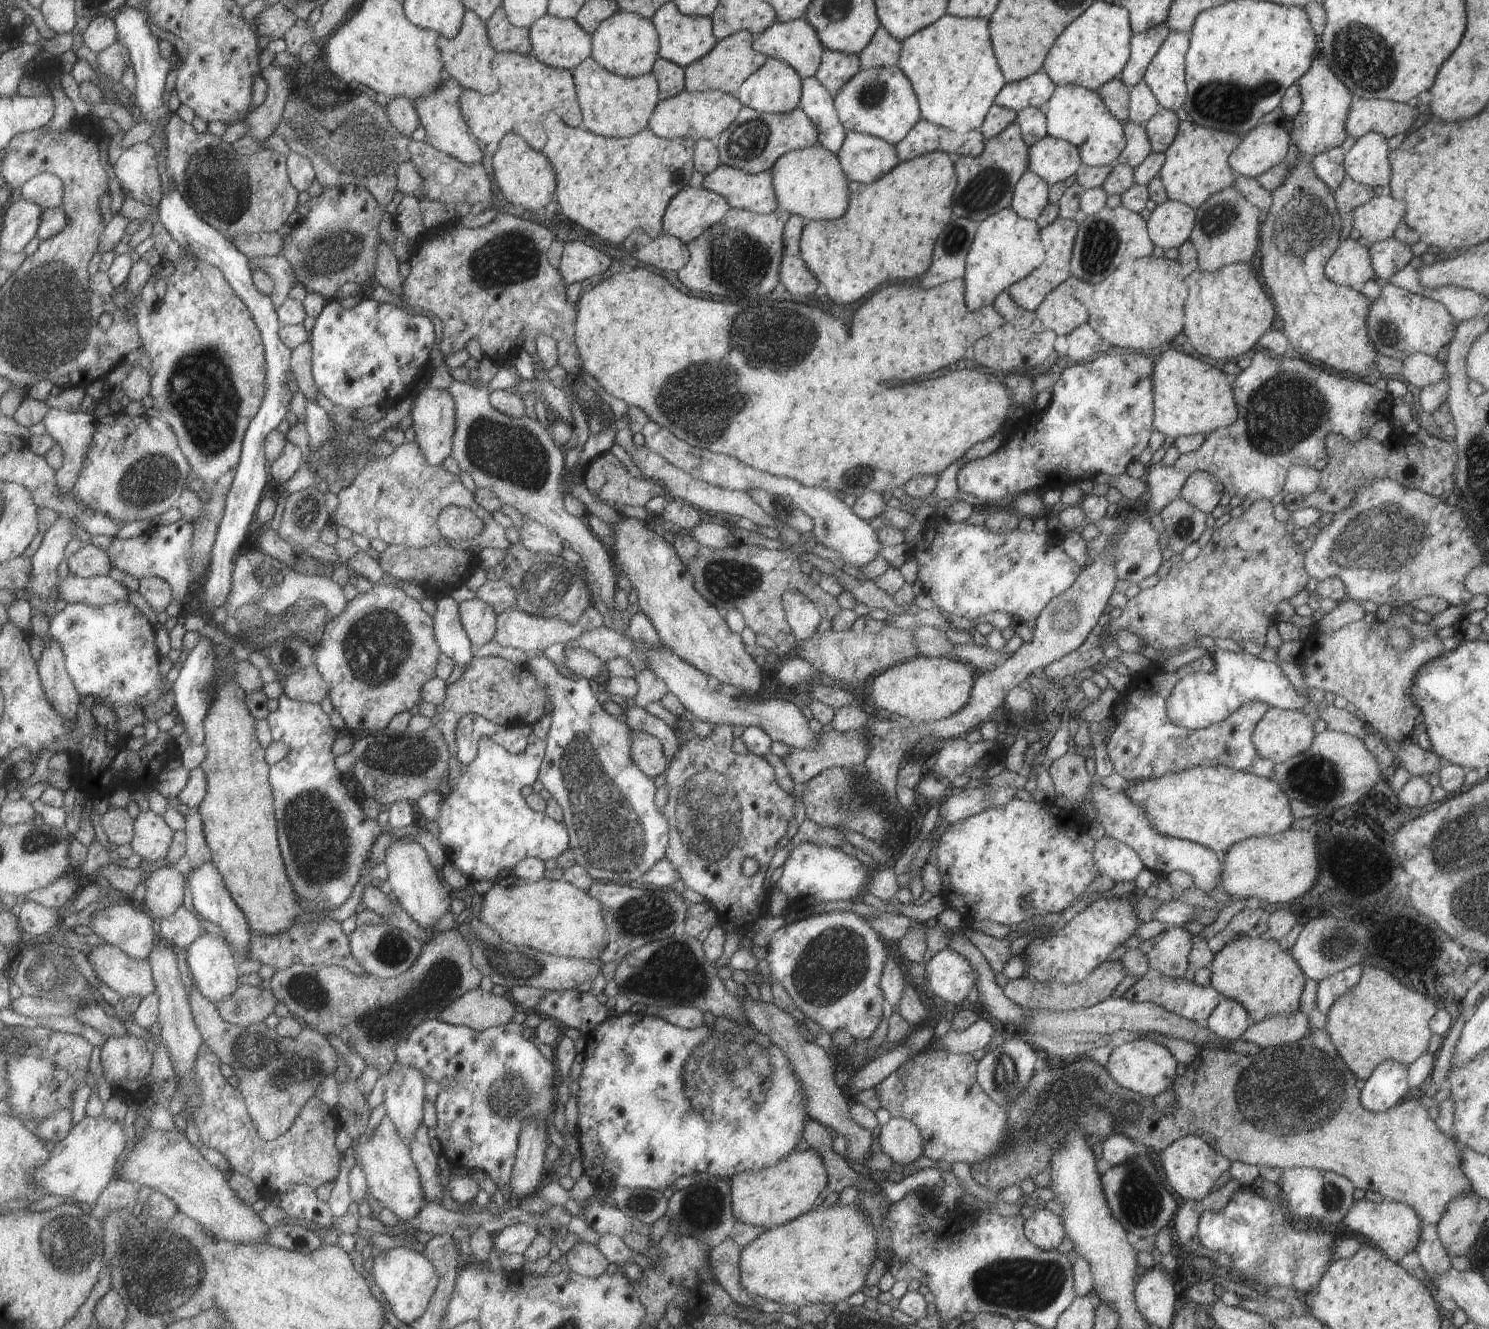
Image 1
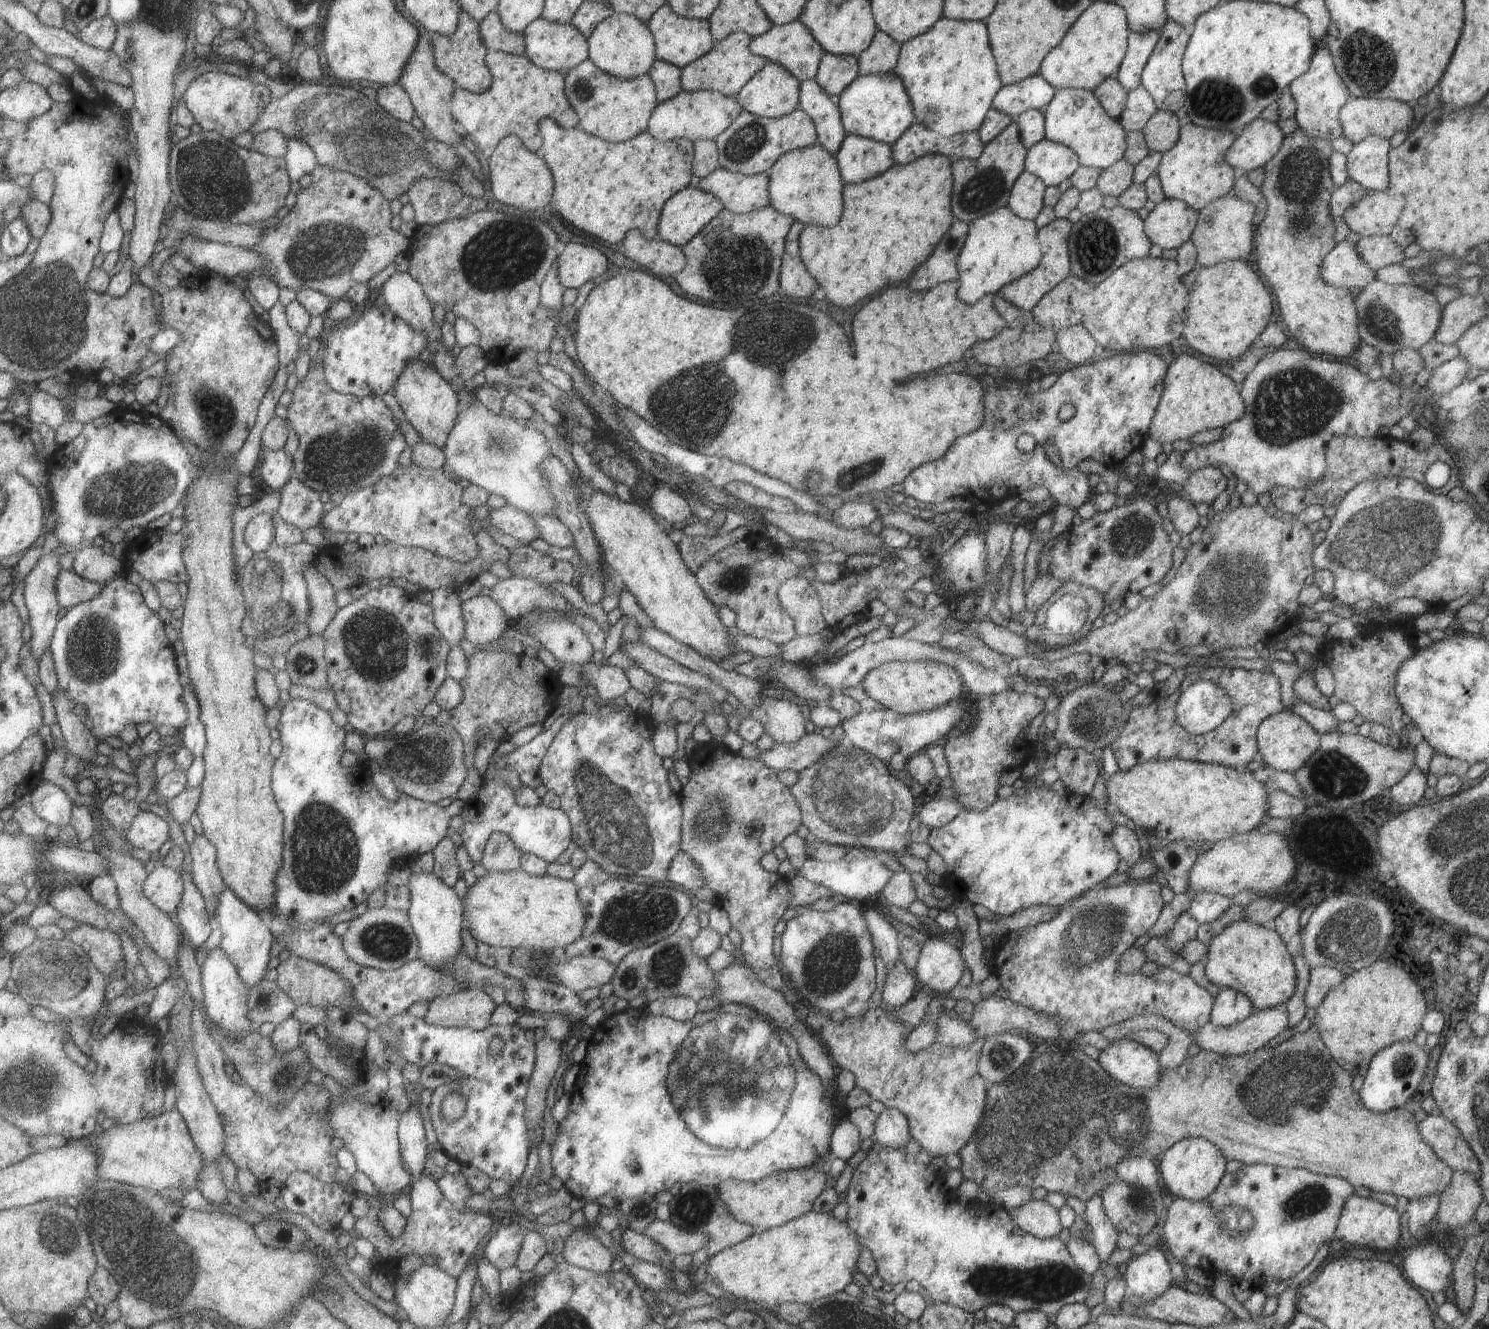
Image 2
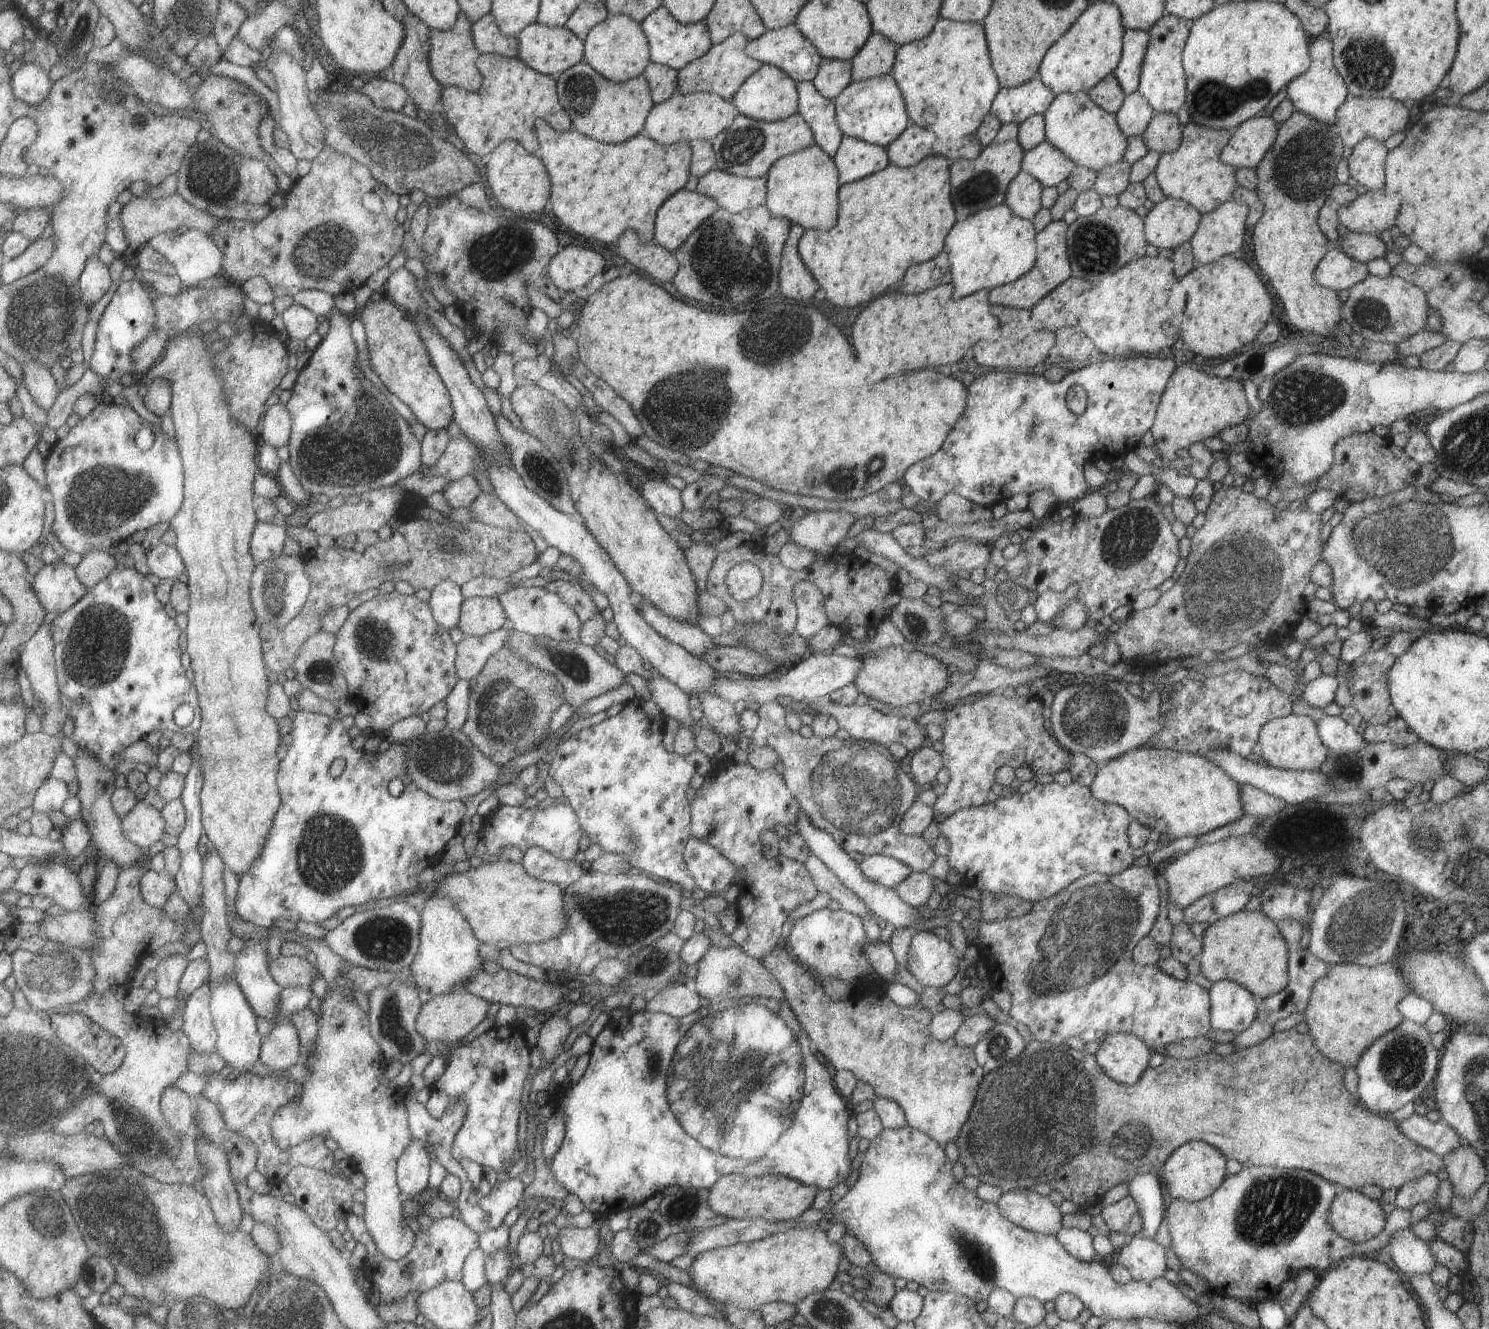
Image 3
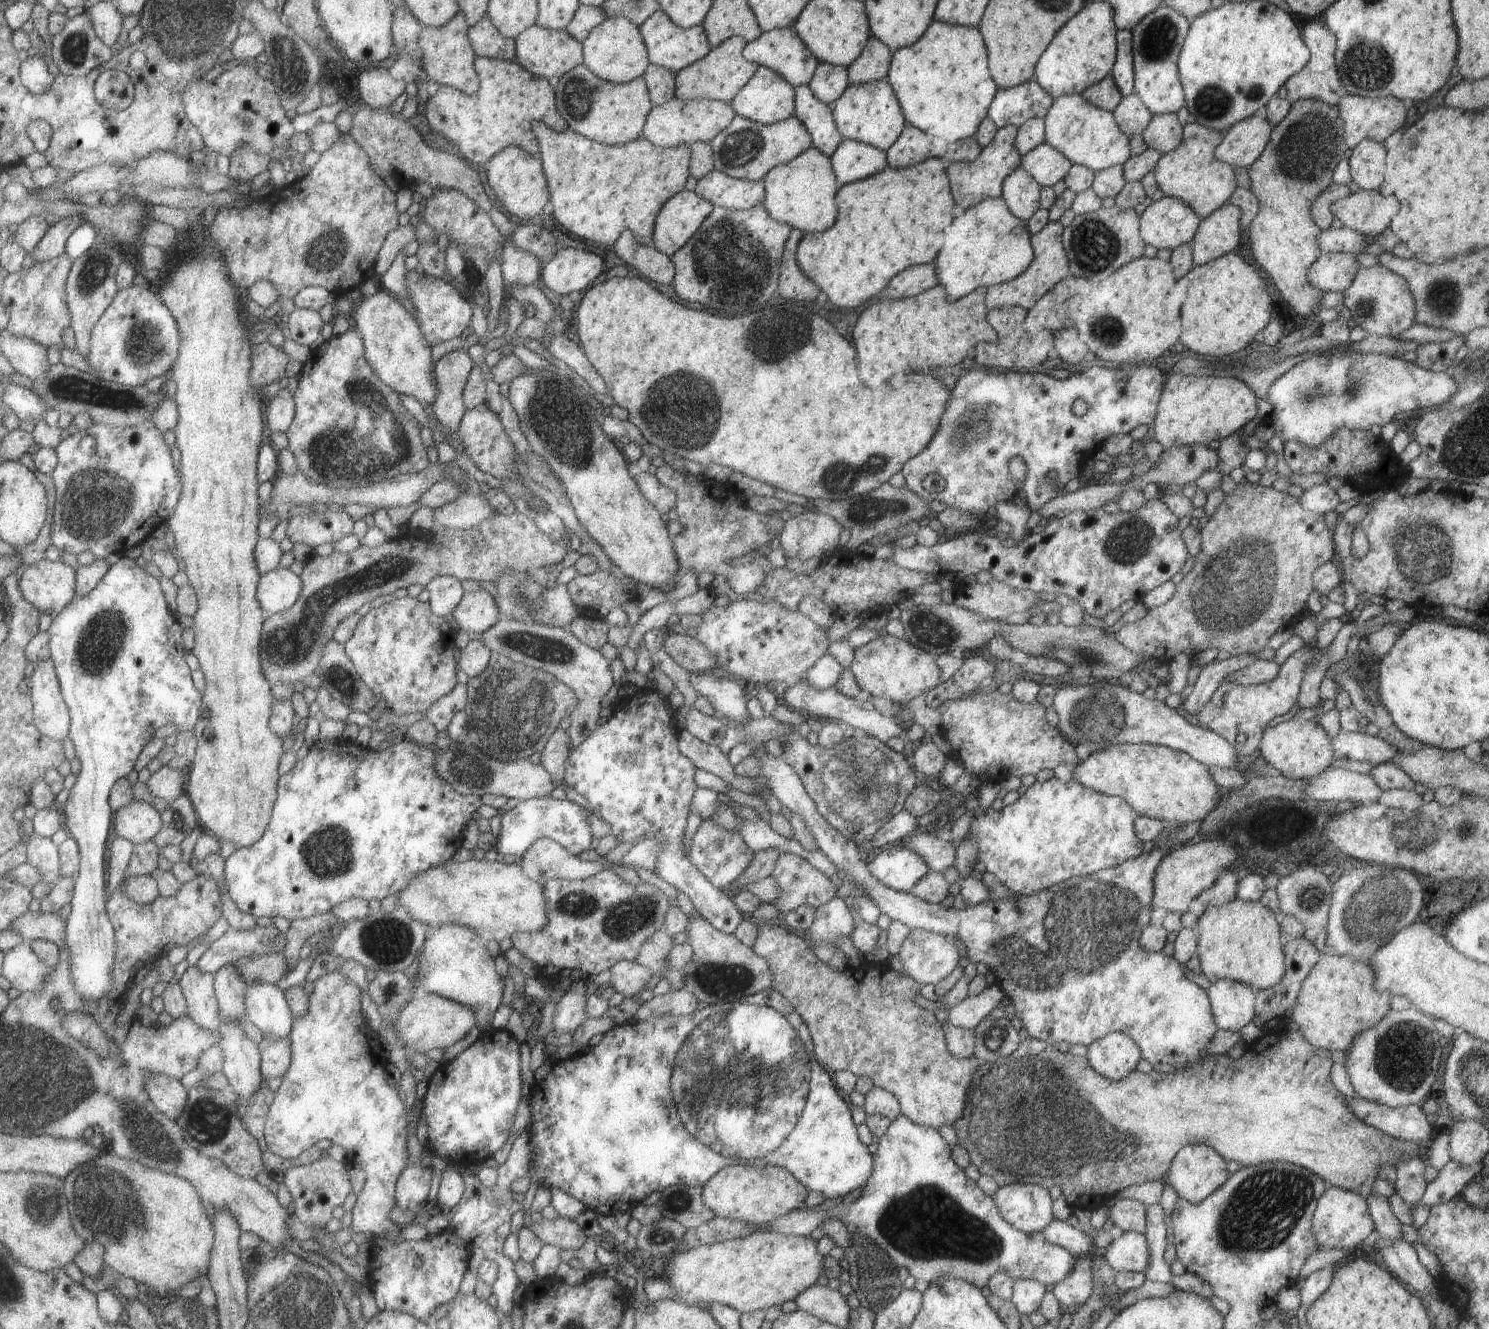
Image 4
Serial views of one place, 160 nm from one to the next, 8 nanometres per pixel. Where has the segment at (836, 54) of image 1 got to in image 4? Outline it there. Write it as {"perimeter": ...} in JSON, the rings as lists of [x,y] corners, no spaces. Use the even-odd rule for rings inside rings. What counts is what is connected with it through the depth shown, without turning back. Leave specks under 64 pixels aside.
{"perimeter":[[[818,63],[807,86],[817,100],[831,106],[848,86],[847,68],[840,65]]]}

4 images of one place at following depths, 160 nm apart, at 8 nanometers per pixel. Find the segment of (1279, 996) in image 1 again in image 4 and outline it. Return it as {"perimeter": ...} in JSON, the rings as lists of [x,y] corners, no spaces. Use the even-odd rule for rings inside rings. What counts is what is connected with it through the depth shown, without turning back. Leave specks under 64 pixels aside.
{"perimeter":[[[1235,898],[1227,904],[1205,910],[1197,920],[1196,958],[1210,983],[1220,979],[1241,982],[1257,991],[1276,986],[1285,972],[1284,935],[1275,920],[1275,912],[1259,901]]]}

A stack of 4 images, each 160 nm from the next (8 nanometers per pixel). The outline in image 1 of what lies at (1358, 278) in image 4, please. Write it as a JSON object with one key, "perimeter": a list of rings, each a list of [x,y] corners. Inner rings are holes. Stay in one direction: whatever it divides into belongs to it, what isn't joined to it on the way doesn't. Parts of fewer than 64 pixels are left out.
{"perimeter":[[[1387,283],[1380,287],[1378,298],[1369,301],[1366,329],[1377,353],[1401,361],[1411,353],[1435,357],[1437,351],[1451,340],[1455,320],[1440,302]]]}

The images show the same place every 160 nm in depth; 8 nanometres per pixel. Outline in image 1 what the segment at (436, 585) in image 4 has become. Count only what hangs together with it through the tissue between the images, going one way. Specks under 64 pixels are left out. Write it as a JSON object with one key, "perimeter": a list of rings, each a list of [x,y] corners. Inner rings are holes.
{"perimeter":[[[449,593],[436,600],[432,627],[440,652],[452,658],[455,665],[461,665],[464,669],[472,657],[474,648],[463,630],[458,615],[458,604]]]}

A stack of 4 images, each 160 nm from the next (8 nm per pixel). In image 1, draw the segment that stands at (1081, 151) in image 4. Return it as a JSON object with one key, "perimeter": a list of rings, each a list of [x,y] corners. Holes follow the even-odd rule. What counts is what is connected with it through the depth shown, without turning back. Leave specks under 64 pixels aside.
{"perimeter":[[[1057,85],[1042,110],[1046,118],[1046,134],[1076,146],[1080,161],[1087,166],[1112,165],[1125,146],[1122,122],[1106,109],[1095,91],[1075,85]]]}

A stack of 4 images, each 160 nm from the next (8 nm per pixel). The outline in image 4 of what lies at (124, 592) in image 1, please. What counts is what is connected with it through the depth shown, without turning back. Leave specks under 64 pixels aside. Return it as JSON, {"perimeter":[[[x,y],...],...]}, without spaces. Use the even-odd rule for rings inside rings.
{"perimeter":[[[41,560],[22,571],[21,590],[42,614],[63,612],[78,597],[77,588],[77,568],[60,561]]]}

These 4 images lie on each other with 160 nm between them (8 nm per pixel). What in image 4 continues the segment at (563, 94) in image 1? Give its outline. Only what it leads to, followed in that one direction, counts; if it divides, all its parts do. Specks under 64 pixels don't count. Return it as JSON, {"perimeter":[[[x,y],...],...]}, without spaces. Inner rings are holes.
{"perimeter":[[[476,56],[473,64],[480,83],[477,92],[467,95],[441,85],[422,112],[429,129],[457,147],[464,160],[482,166],[510,145],[537,156],[539,148],[530,128],[532,121],[543,122],[555,132],[566,132],[567,124],[557,112],[555,94],[547,79],[533,76],[515,61]]]}

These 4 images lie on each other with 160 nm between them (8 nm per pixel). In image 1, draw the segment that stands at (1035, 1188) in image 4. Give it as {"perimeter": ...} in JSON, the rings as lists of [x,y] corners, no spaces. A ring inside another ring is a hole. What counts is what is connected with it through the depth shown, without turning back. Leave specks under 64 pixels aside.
{"perimeter":[[[1037,1209],[1024,1218],[1022,1231],[1041,1250],[1056,1249],[1064,1235],[1060,1216],[1047,1209]]]}

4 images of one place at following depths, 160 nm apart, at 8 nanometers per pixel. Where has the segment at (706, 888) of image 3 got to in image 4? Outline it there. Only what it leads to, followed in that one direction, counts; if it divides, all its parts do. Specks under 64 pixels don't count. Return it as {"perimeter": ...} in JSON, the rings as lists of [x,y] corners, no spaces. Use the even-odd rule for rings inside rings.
{"perimeter":[[[703,819],[691,838],[688,860],[711,886],[721,889],[735,881],[737,876],[749,866],[755,852],[751,852],[747,845],[748,842],[738,832],[723,830],[715,822]]]}

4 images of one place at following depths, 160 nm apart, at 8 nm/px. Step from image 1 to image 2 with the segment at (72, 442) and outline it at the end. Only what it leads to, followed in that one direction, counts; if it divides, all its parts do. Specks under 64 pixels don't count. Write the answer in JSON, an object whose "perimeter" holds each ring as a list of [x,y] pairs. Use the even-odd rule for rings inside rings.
{"perimeter":[[[35,389],[30,398],[30,418],[37,425],[48,424],[53,428],[59,428],[65,420],[67,421],[70,412],[62,400],[49,394],[45,390]]]}

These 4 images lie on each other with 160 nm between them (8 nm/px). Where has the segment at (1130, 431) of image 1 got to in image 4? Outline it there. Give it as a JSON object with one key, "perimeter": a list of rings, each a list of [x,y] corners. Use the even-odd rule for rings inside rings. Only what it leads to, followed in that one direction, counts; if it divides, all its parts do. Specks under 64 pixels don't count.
{"perimeter":[[[1148,363],[1120,368],[1092,367],[1085,372],[1073,374],[1065,380],[1054,380],[1043,374],[1003,370],[975,370],[964,372],[957,378],[955,386],[949,391],[949,402],[941,414],[939,426],[931,436],[929,444],[909,458],[901,468],[905,479],[904,486],[917,494],[922,500],[938,500],[946,506],[969,512],[987,512],[1000,501],[1013,501],[1017,490],[1025,492],[1026,506],[1037,510],[1047,500],[1063,492],[1063,486],[1071,479],[1080,477],[1082,467],[1092,460],[1094,453],[1101,449],[1108,437],[1128,434],[1140,425],[1153,423],[1156,408],[1165,384],[1167,373]],[[1080,398],[1087,404],[1083,416],[1071,412],[1071,404]],[[1019,456],[1025,464],[1026,472],[1021,482],[1014,482],[1007,469],[1011,458]],[[927,474],[938,474],[945,481],[945,488],[939,493],[929,493],[921,487],[921,481]]]}

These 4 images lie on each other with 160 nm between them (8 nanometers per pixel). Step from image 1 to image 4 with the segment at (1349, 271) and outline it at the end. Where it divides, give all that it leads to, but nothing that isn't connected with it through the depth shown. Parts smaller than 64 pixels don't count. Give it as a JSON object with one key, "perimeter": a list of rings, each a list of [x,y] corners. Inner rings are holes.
{"perimeter":[[[1321,253],[1309,266],[1307,280],[1318,290],[1343,293],[1355,278],[1360,265],[1354,254]]]}

